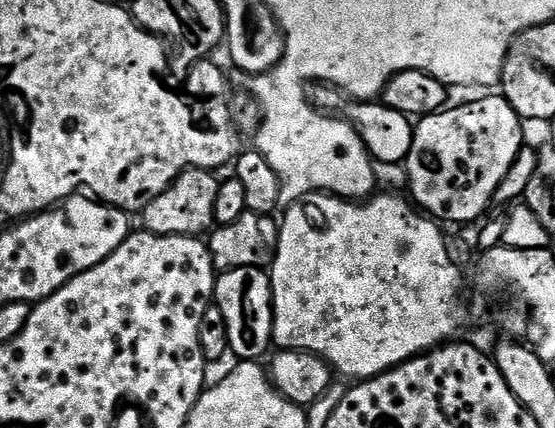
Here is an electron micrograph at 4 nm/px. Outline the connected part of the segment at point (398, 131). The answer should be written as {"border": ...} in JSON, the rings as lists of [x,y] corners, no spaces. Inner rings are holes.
{"border":[[[315,82],[306,89],[307,103],[324,114],[338,114],[348,124],[352,124],[355,132],[365,142],[372,161],[403,164],[409,150],[413,146],[415,124],[412,117],[401,114],[382,102],[360,102],[348,98],[340,89],[322,82]]]}

